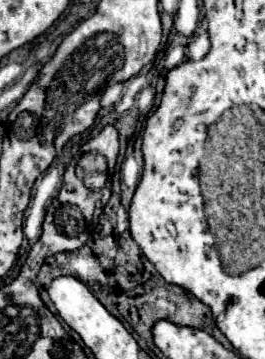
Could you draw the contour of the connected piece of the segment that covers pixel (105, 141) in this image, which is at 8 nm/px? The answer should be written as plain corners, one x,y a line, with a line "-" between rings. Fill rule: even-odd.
107,125
95,139
91,139
89,143
81,146
82,153
97,151
97,153
101,153
101,155
107,157
110,176
115,172
119,150
119,133
113,125

